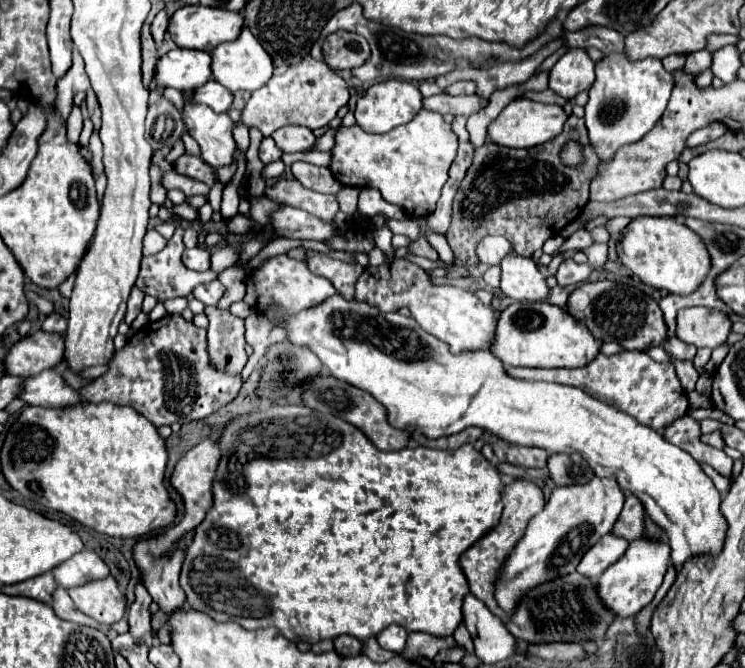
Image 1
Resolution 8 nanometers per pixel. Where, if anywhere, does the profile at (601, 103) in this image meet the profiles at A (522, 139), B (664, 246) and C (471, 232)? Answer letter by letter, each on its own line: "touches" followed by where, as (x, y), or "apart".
A: apart
B: apart
C: touches (589, 140)

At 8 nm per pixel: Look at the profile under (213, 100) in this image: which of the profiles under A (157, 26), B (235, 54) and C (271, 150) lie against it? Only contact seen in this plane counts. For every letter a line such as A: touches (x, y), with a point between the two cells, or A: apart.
A: apart
B: touches (222, 85)
C: apart

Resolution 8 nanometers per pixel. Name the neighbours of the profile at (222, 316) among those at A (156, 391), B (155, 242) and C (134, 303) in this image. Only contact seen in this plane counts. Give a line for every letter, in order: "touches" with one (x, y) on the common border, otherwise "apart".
A: touches (212, 361)
B: apart
C: apart

